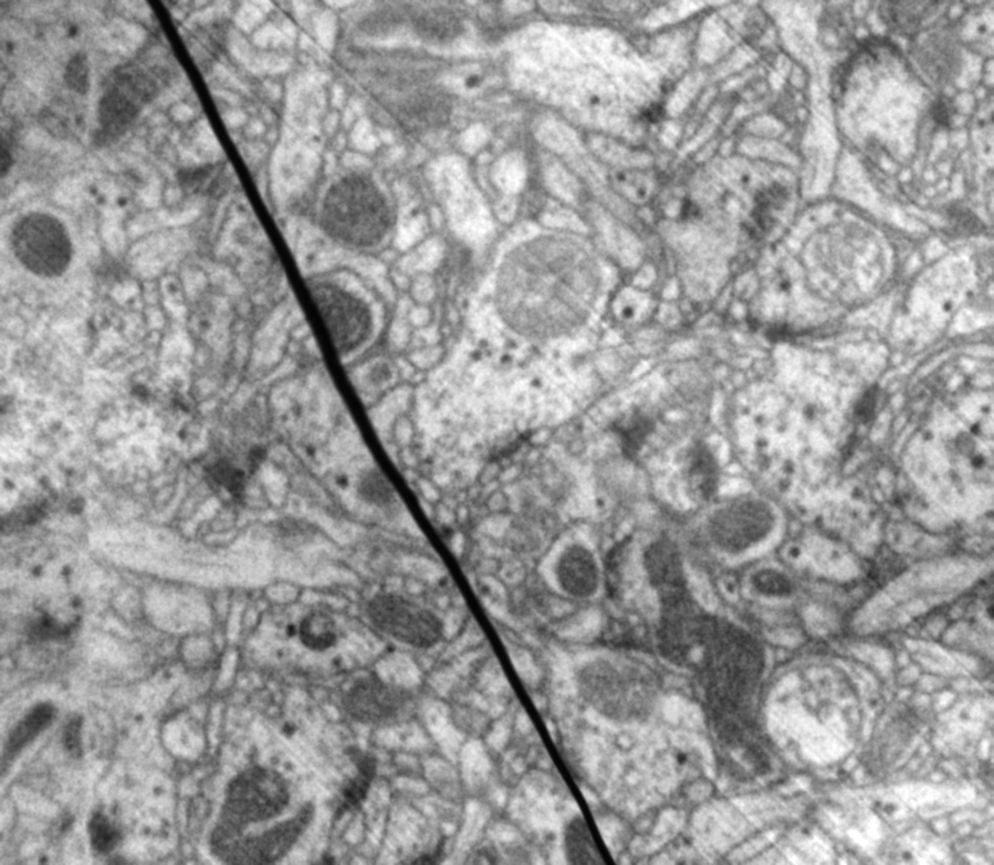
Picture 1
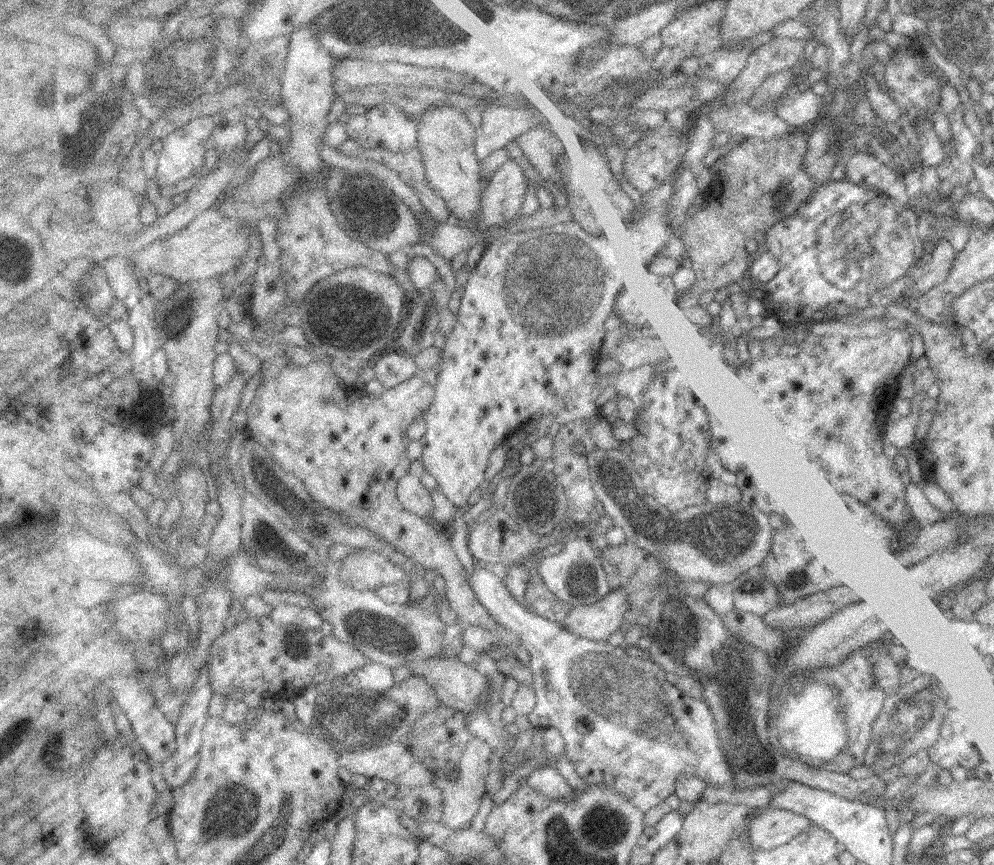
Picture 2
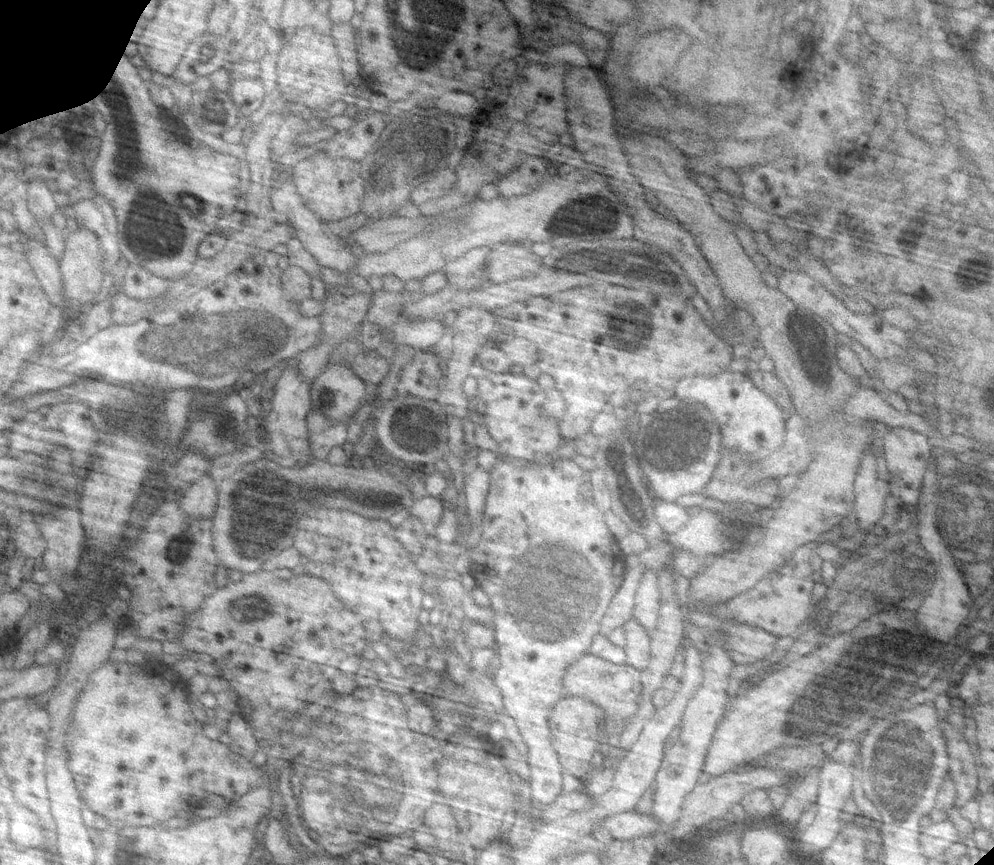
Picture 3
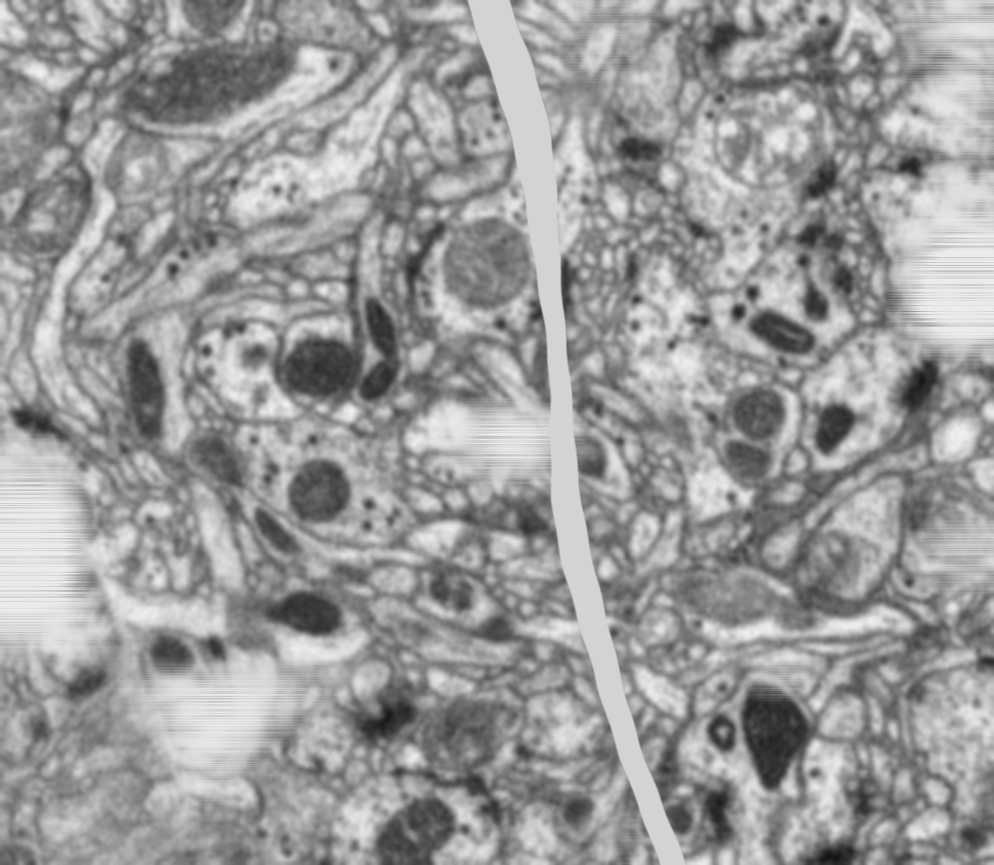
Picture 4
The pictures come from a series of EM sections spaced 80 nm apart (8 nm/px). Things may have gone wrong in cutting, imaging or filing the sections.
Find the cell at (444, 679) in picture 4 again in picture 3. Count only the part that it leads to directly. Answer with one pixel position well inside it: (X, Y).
(435, 185)

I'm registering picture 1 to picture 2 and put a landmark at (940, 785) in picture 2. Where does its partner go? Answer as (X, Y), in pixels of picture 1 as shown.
(944, 780)

